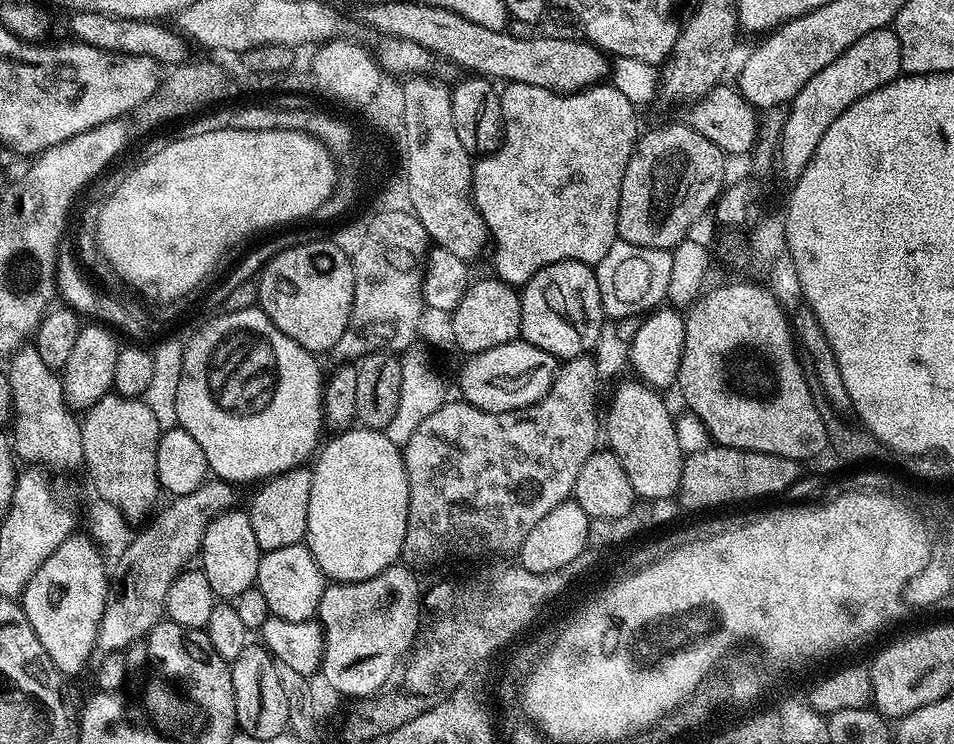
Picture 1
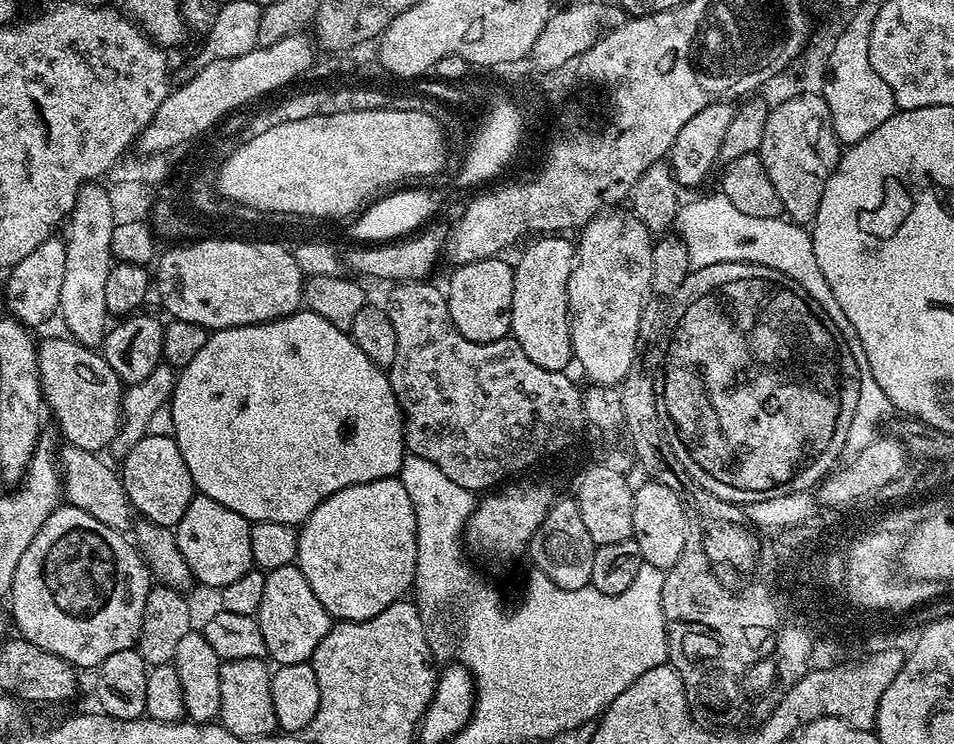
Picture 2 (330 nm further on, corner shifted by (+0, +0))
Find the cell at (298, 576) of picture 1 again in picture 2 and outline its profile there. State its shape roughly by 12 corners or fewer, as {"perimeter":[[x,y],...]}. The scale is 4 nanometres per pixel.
{"perimeter":[[296,564],[267,573],[267,659],[309,663],[334,623]]}

